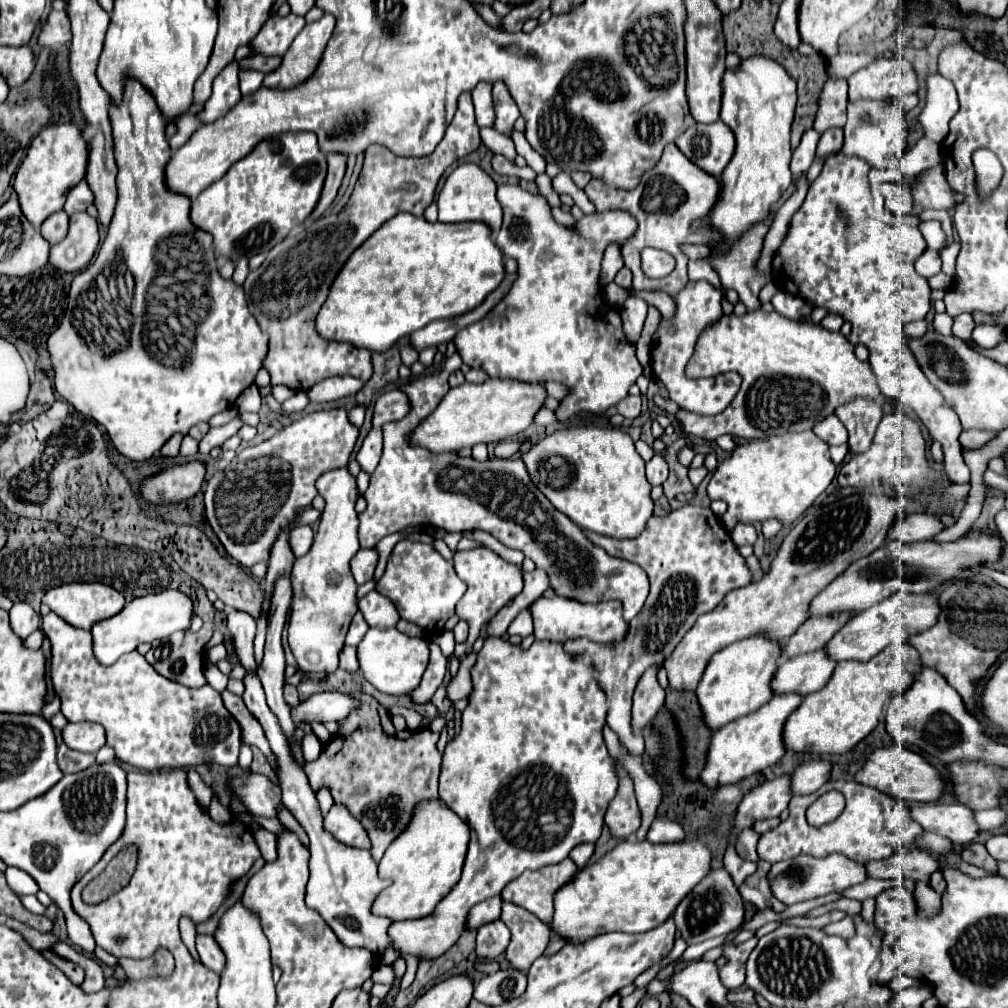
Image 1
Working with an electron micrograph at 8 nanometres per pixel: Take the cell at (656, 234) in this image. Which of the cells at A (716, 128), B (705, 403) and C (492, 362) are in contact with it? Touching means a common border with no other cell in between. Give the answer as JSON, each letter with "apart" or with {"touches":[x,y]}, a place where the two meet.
{"A":{"touches":[692,162]},"B":{"touches":[681,289]},"C":{"touches":[626,211]}}

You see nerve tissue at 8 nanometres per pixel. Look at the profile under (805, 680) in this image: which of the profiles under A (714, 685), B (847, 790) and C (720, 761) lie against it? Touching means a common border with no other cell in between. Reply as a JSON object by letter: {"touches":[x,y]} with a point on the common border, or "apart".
{"A":{"touches":[772,678]},"B":"apart","C":{"touches":[789,693]}}

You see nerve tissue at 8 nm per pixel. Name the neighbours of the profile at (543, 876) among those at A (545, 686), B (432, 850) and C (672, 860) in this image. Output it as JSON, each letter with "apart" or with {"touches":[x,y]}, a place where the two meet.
{"A":{"touches":[531,870]},"B":"apart","C":{"touches":[554,894]}}

